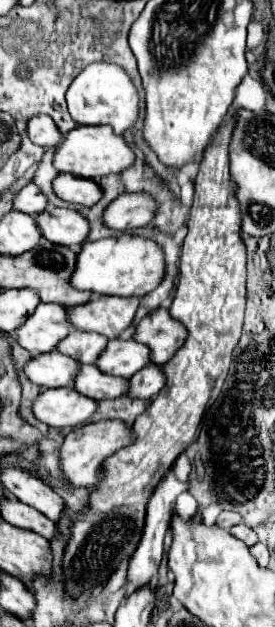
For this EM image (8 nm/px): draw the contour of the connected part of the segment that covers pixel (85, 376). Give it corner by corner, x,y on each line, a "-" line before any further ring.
85,365
81,367
77,379
75,379
75,389
81,395
87,395
91,399
117,399
125,395
125,383
127,379
117,379
113,375
101,373
95,365

